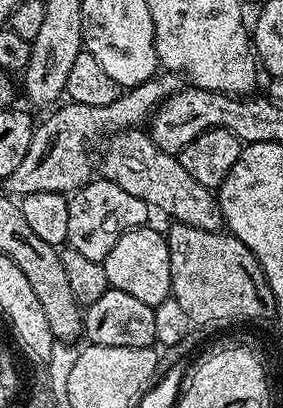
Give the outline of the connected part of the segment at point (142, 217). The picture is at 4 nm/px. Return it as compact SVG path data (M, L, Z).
M103 177L93 178L91 181L71 192L68 208L70 209L70 222L66 228L68 234L67 246L78 249L89 261L103 263L104 258L114 249L118 237L135 227L145 226L149 222L150 208L146 201L142 201L126 189L114 185L114 181Z

